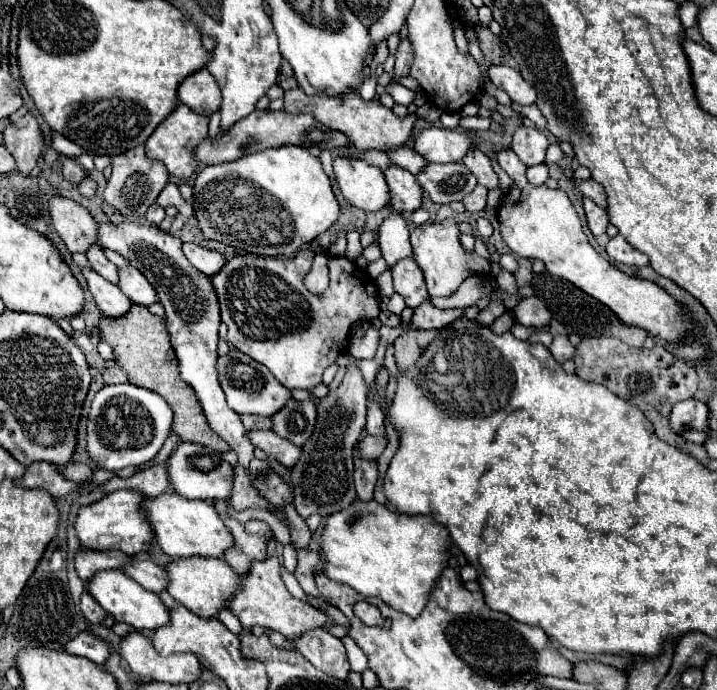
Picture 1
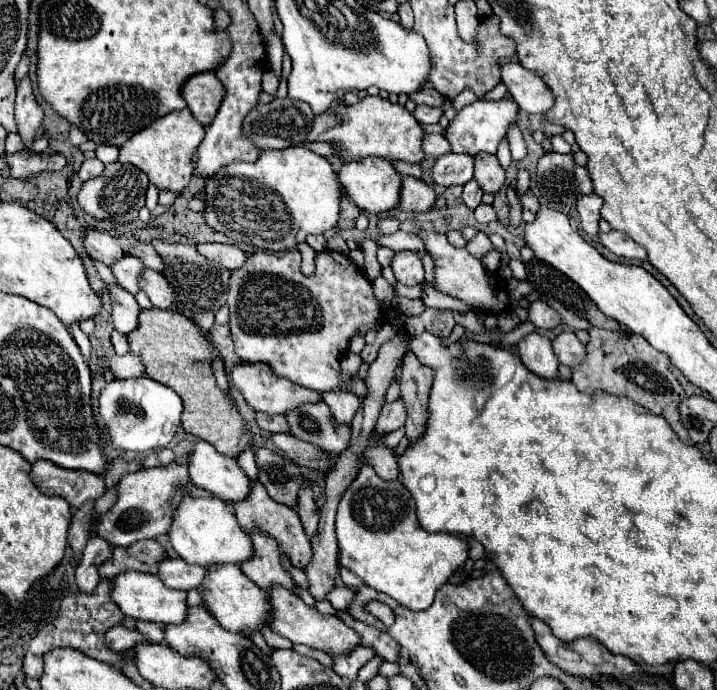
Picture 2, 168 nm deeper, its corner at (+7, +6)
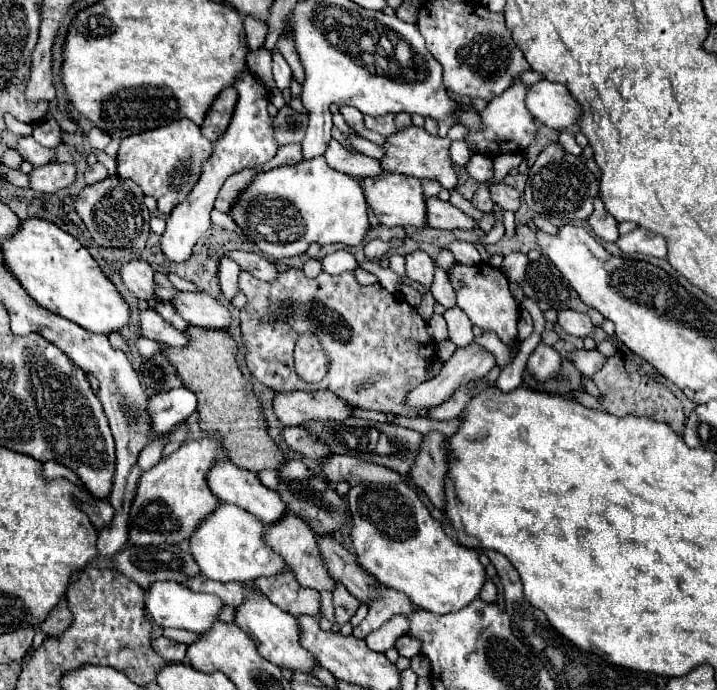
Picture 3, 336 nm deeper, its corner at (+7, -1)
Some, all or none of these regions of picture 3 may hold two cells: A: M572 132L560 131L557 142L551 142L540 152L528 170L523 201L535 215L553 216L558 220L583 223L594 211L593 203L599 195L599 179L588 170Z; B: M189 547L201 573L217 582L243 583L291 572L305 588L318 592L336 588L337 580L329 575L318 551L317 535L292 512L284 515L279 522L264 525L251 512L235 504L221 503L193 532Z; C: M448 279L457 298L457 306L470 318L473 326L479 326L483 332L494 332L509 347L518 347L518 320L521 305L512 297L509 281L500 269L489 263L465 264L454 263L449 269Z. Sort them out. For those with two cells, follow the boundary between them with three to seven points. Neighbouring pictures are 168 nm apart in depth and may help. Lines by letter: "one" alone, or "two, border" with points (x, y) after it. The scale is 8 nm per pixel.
A: two, border (556, 143), (565, 151), (581, 156)
B: two, border (265, 525), (264, 540), (284, 560), (289, 571)
C: one

